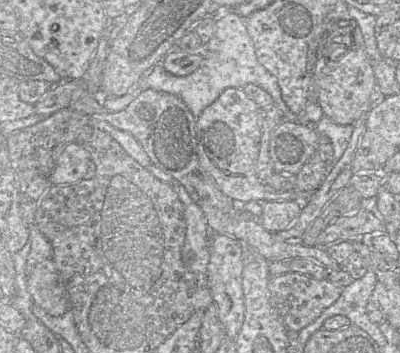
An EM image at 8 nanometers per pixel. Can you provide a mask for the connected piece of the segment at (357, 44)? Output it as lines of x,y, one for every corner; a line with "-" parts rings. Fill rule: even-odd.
355,21
338,25
337,31
327,30
328,35
322,34
317,46
318,59
313,72
313,100
319,104
324,116
340,125
354,125
363,121
367,112
383,98
376,87
376,78
372,60
364,52
364,39

